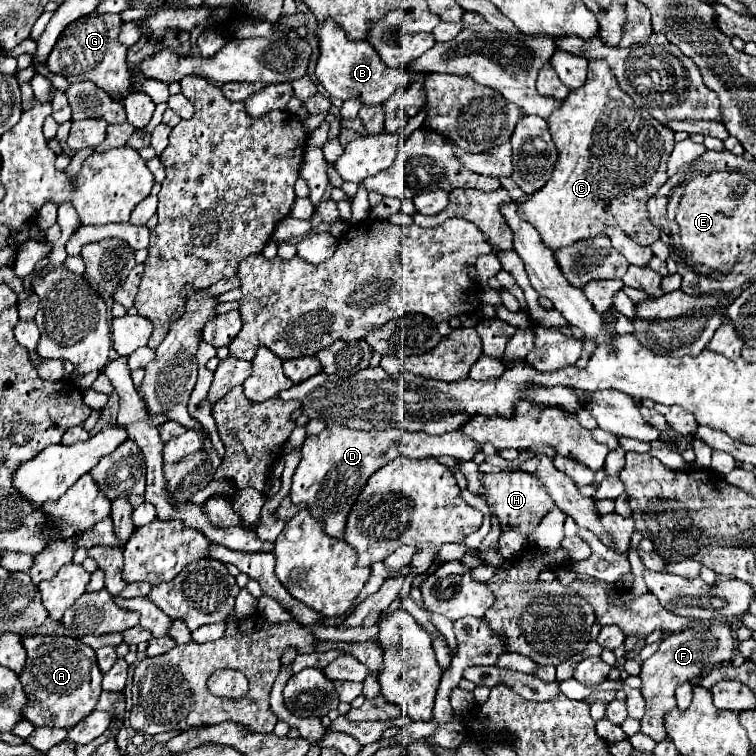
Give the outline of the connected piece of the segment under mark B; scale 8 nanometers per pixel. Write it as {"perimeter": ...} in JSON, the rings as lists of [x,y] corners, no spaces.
{"perimeter":[[[328,19],[316,27],[316,37],[318,37],[318,45],[320,45],[316,77],[324,85],[324,89],[336,99],[344,101],[350,97],[358,97],[366,105],[380,105],[386,99],[390,99],[398,87],[408,85],[408,81],[410,81],[406,69],[386,67],[368,41],[346,39],[344,31],[332,19]]]}

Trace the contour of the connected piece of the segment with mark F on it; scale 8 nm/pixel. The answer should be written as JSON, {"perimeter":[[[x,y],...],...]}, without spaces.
{"perimeter":[[[706,621],[696,623],[680,633],[672,633],[662,639],[662,645],[658,651],[642,663],[642,695],[646,699],[646,715],[642,719],[642,733],[652,737],[656,743],[666,739],[666,729],[664,729],[664,715],[676,707],[676,697],[674,689],[684,683],[692,681],[702,675],[704,669],[720,665],[720,663],[730,663],[734,653],[734,633],[728,623],[720,621]]]}

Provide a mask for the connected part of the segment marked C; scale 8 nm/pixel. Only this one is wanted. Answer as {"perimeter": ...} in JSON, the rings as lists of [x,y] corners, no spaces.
{"perimeter":[[[604,61],[588,63],[588,83],[570,91],[560,109],[556,109],[556,113],[546,121],[552,139],[560,149],[558,165],[550,181],[518,209],[518,215],[538,229],[544,245],[558,251],[580,239],[604,233],[606,227],[624,227],[624,233],[640,245],[652,245],[658,241],[660,231],[650,223],[646,203],[668,181],[666,161],[674,149],[674,131],[666,129],[646,109],[636,107],[632,97],[620,89],[614,73],[604,65]]]}

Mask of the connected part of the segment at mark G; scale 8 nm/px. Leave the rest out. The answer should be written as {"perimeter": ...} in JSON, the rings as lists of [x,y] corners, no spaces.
{"perimeter":[[[90,13],[86,17],[80,17],[72,21],[58,37],[46,67],[56,73],[66,77],[70,83],[74,81],[92,81],[98,87],[102,87],[108,95],[114,99],[122,101],[124,97],[130,95],[130,71],[126,65],[126,53],[128,49],[118,41],[118,33],[122,27],[120,15],[100,15],[100,13]]]}

